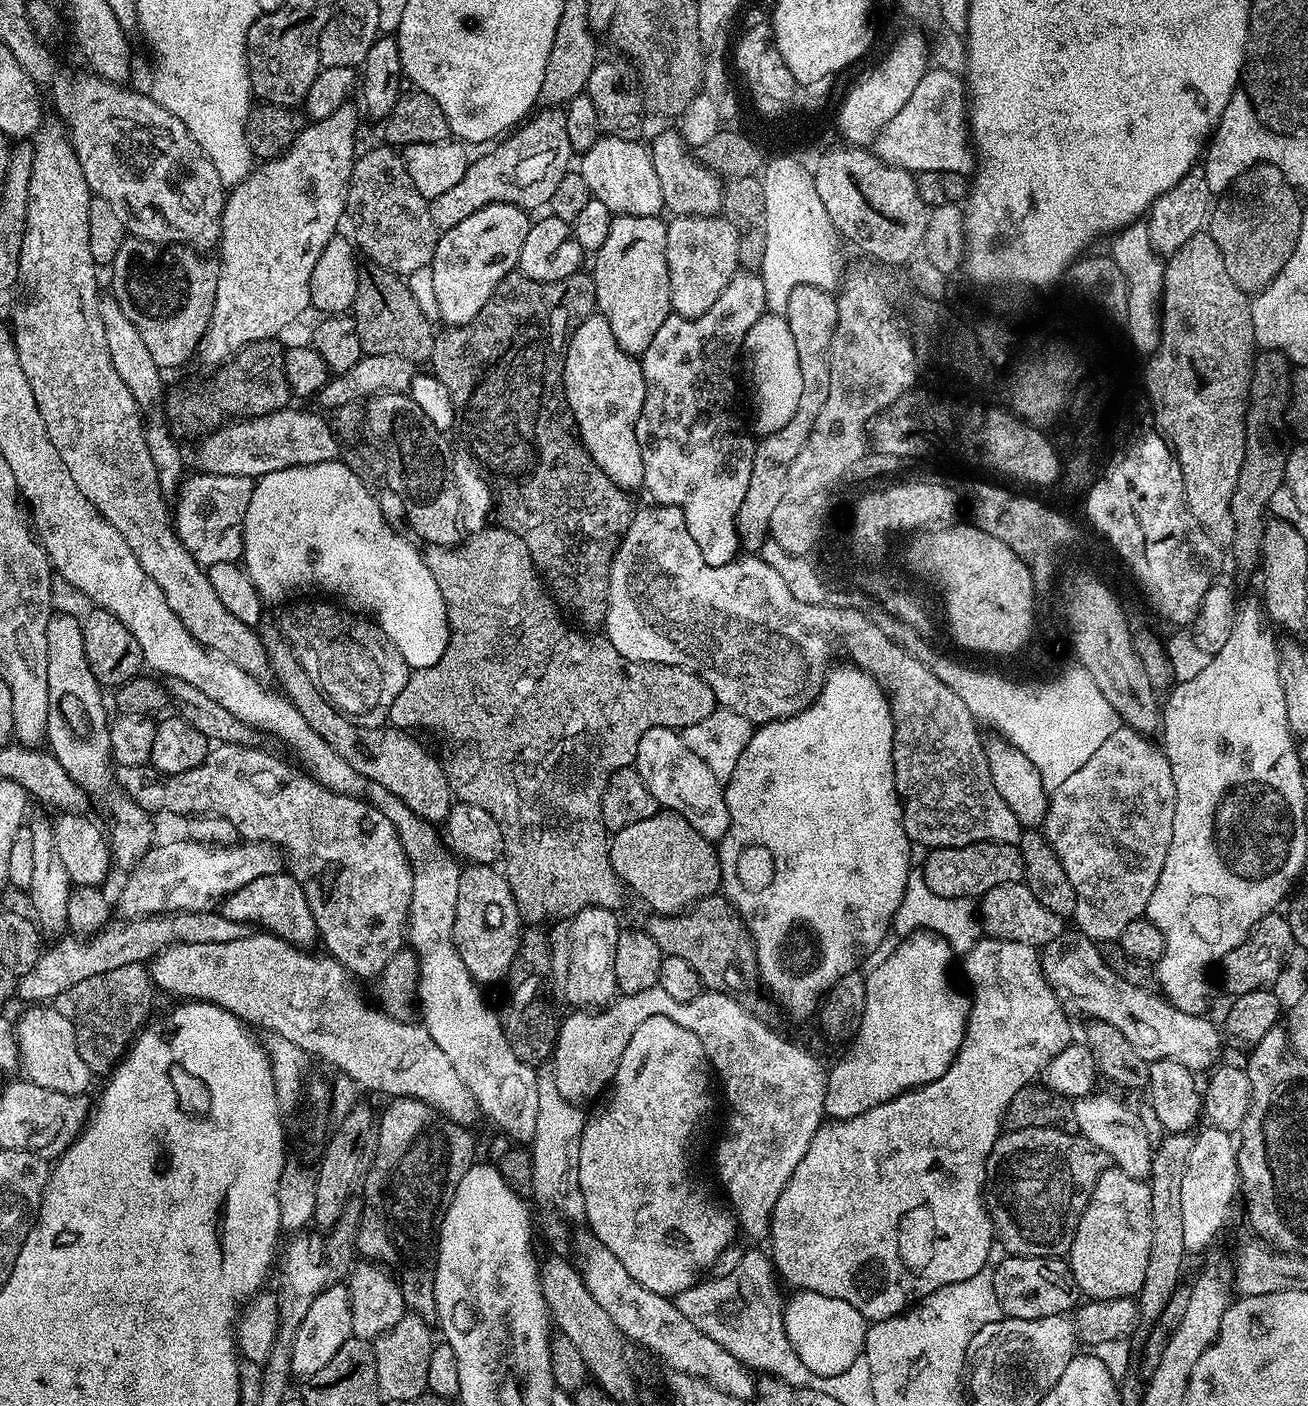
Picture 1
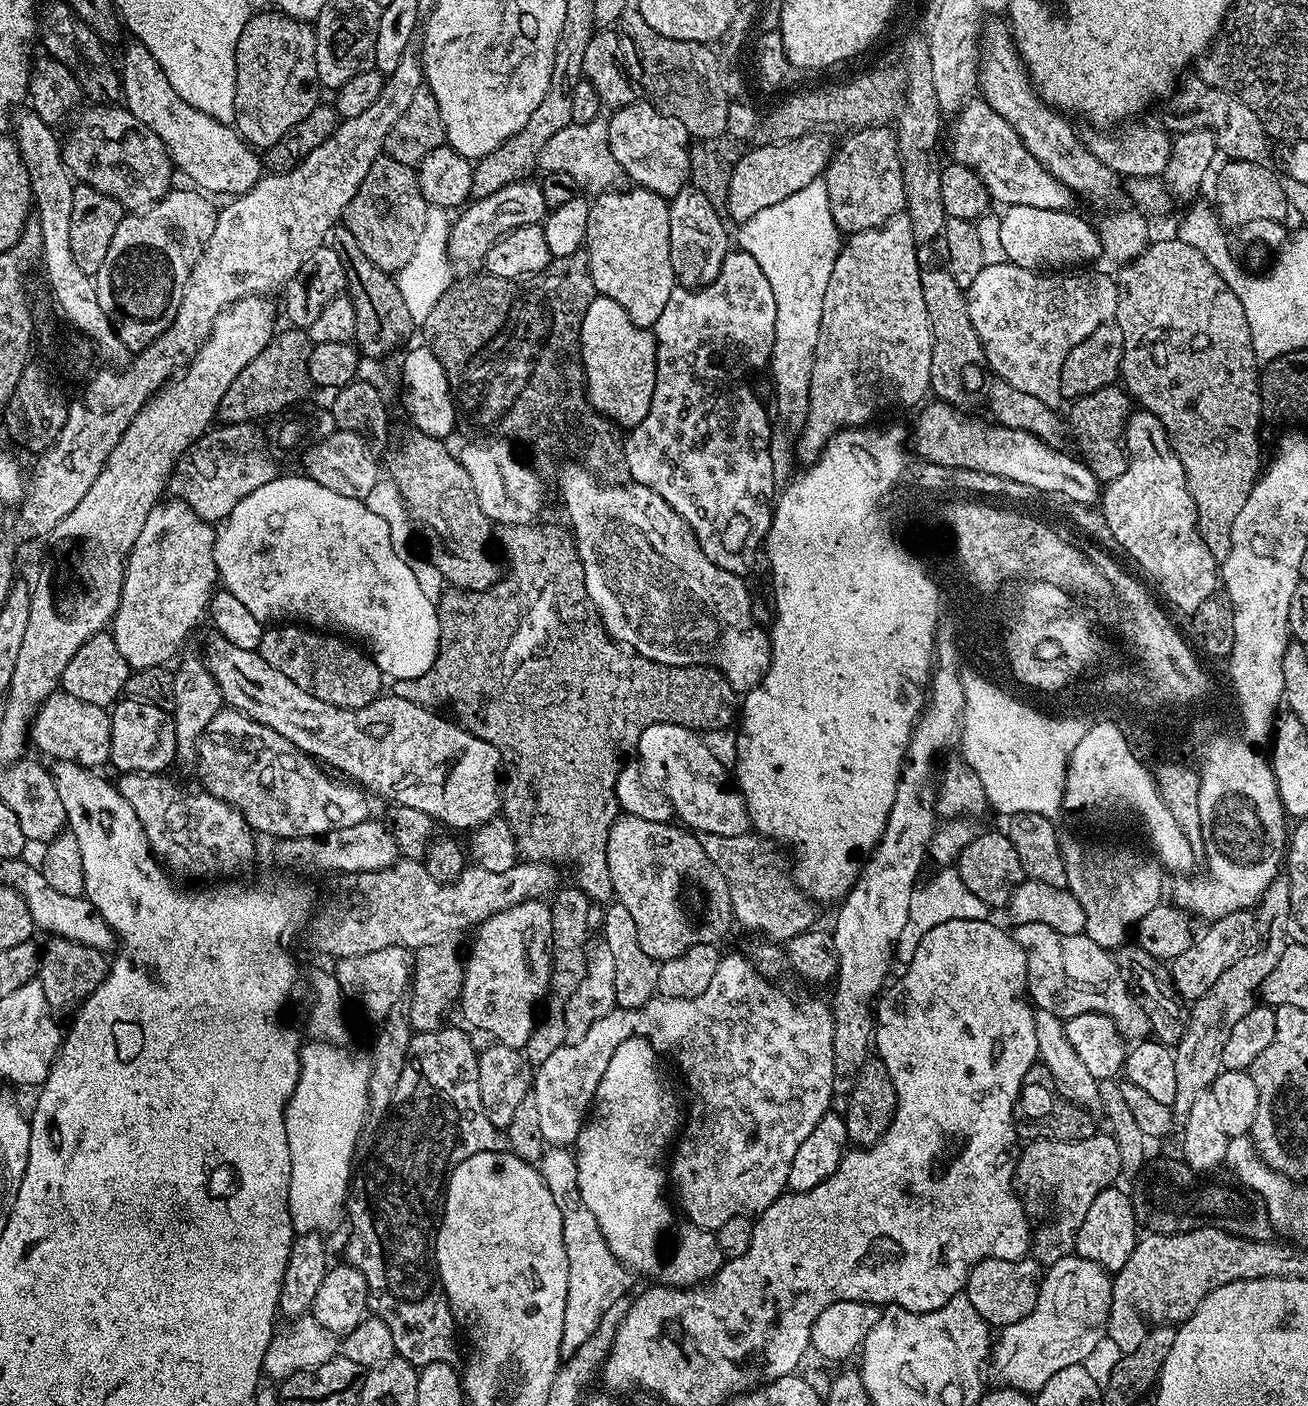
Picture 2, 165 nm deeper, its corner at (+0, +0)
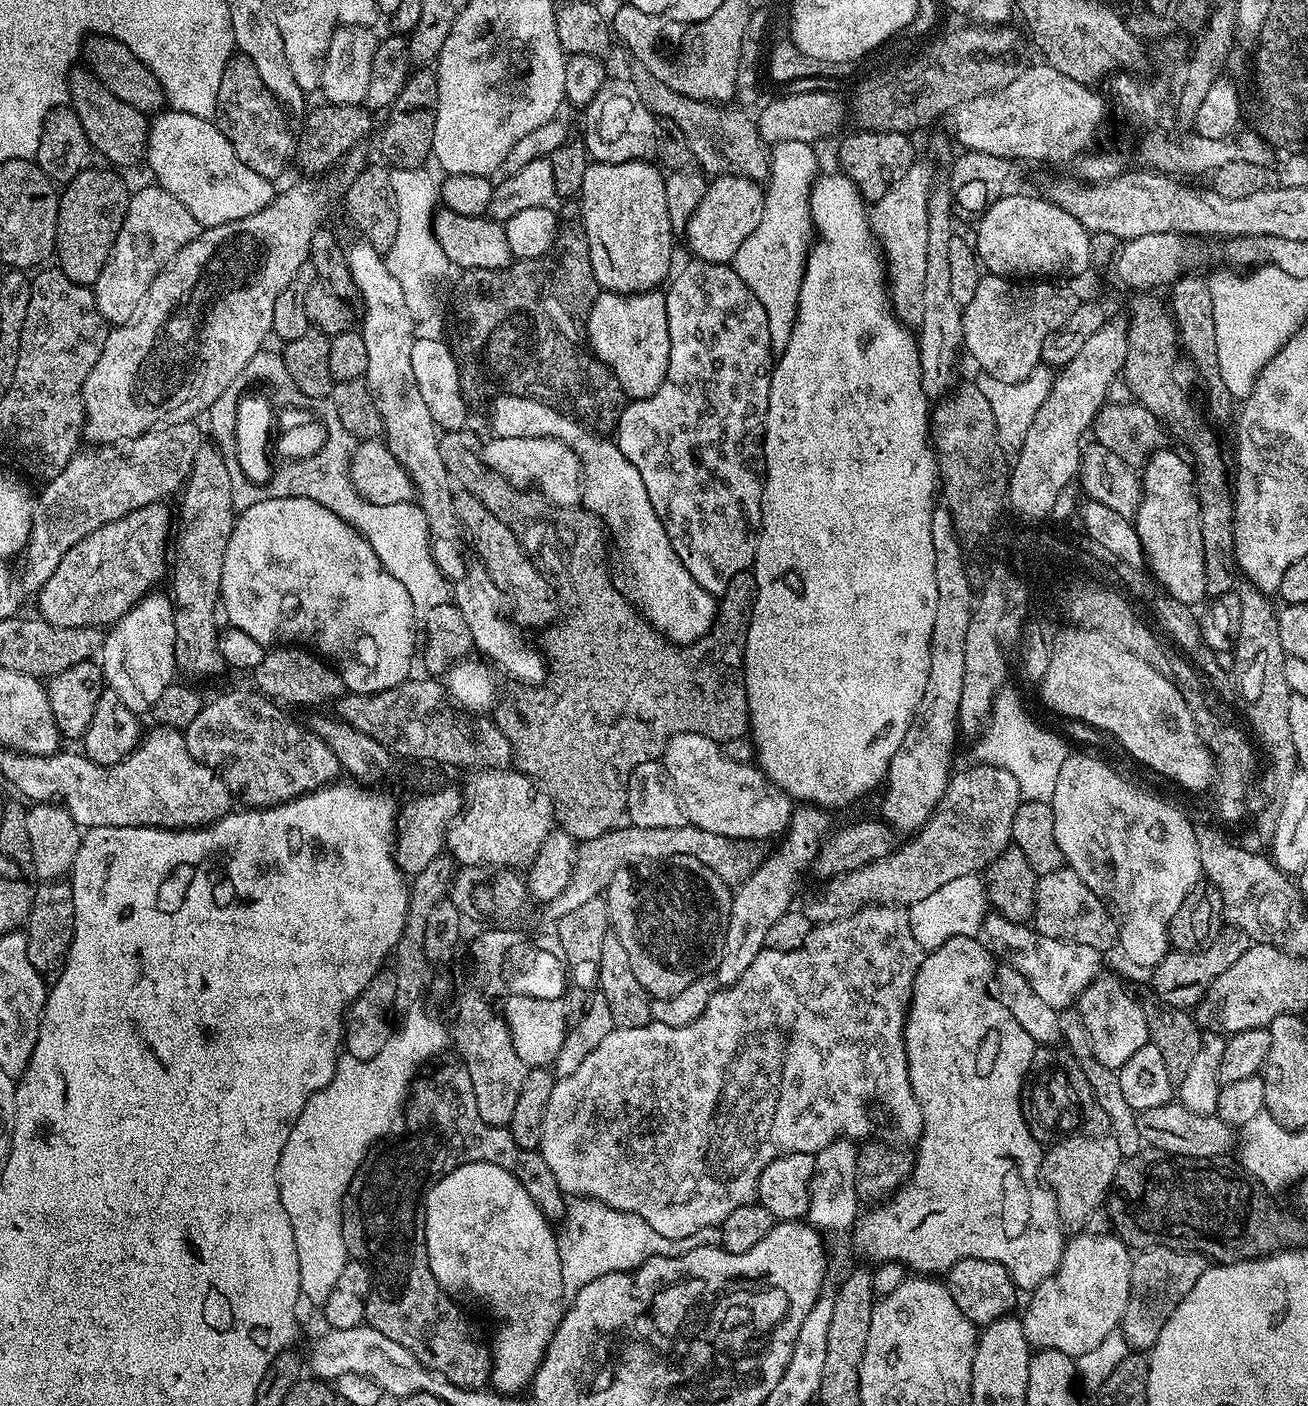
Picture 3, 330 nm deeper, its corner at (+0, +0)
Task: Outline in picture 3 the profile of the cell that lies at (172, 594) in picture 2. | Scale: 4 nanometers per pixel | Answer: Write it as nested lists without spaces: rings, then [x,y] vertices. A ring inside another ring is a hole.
[[[145,594],[141,596],[121,620],[117,620],[115,624],[111,625],[111,627],[107,629],[108,637],[104,640],[104,649],[101,650],[100,656],[98,655],[98,663],[100,667],[104,669],[105,685],[112,688],[114,690],[114,694],[118,694],[118,698],[122,698],[122,702],[126,702],[126,706],[130,706],[130,710],[137,714],[144,714],[151,710],[158,698],[161,697],[162,690],[165,690],[165,688],[173,684],[175,676],[172,675],[177,675],[178,672],[176,659],[174,658],[174,642],[176,641],[176,609],[173,601],[169,599],[167,595],[165,595],[166,597],[152,595],[153,594]]]

